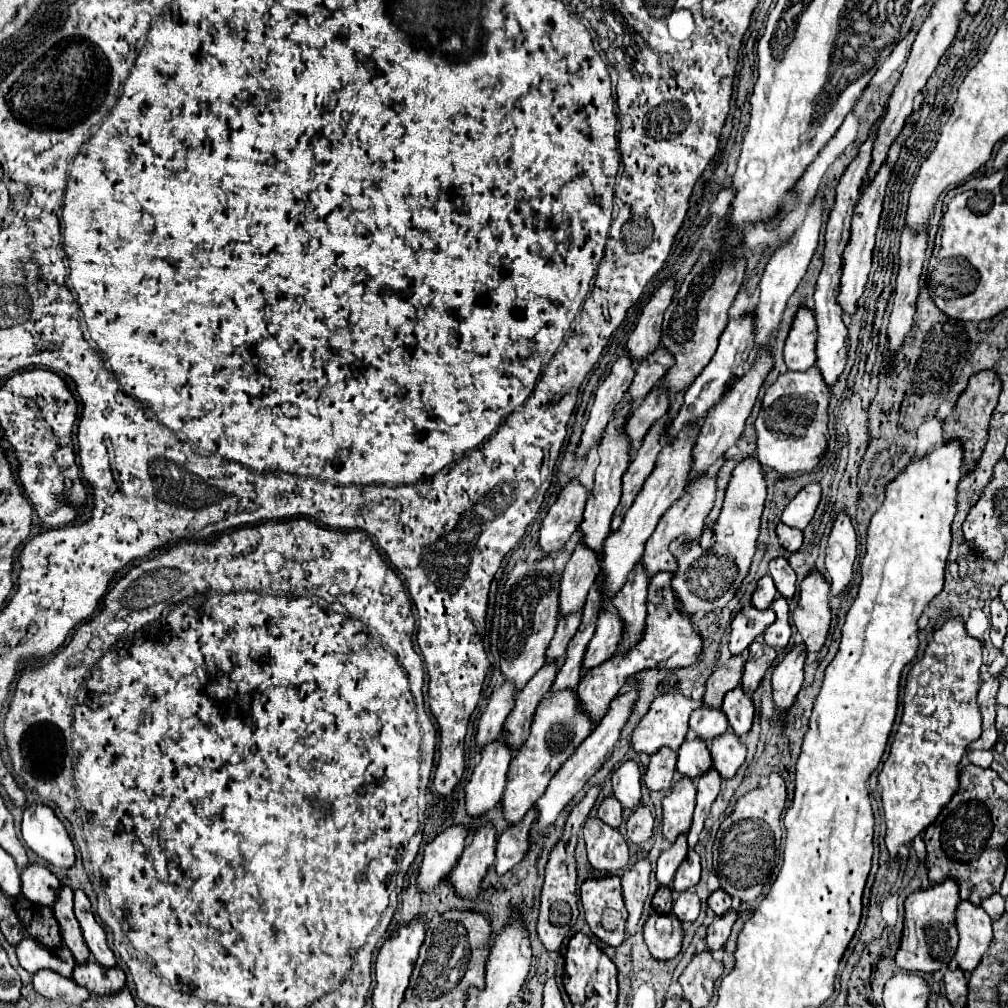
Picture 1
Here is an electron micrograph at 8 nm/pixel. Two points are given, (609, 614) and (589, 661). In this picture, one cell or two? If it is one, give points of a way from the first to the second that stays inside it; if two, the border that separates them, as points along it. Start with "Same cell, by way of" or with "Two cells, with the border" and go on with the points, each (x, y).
Same cell, by way of (595, 661)

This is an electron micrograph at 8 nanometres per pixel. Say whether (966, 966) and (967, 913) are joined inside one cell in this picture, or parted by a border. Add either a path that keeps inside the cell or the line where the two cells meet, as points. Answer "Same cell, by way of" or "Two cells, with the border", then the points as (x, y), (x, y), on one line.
Same cell, by way of (965, 940)

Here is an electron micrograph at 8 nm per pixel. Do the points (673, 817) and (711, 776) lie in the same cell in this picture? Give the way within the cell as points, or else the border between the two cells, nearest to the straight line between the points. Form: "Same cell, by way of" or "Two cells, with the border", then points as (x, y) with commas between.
Two cells, with the border (687, 834), (693, 823), (693, 814), (696, 804), (697, 785), (695, 784), (695, 780)

